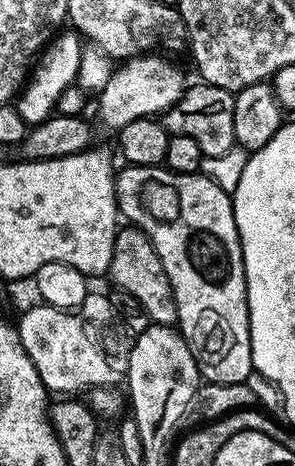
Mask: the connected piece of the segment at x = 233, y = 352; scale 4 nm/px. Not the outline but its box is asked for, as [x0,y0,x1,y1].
[116,165,253,383]

